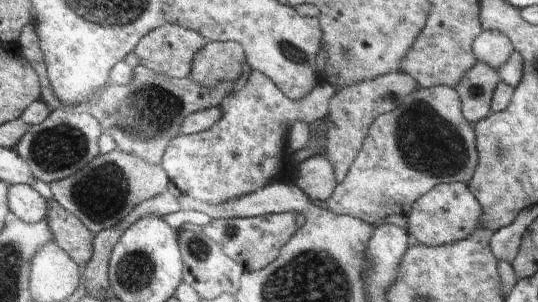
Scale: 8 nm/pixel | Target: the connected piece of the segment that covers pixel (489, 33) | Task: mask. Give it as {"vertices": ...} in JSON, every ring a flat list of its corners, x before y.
{"vertices":[[483,28,478,37,474,37,472,51,477,61,482,61,496,70,510,59,510,53,515,52,511,40,493,28]]}

